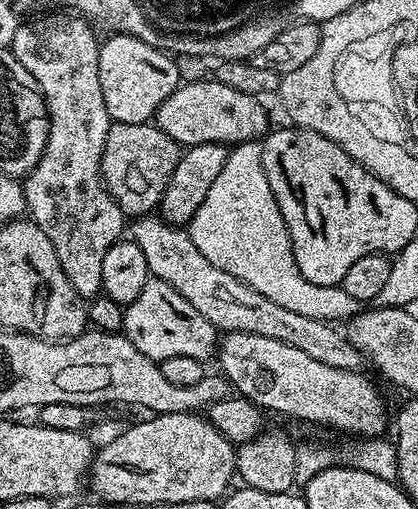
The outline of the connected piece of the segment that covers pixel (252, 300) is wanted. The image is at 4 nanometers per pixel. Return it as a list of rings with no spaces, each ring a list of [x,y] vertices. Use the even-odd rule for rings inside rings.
[[[138,216],[129,223],[128,234],[144,252],[144,260],[148,260],[148,268],[153,277],[164,280],[164,284],[172,284],[204,320],[208,320],[220,332],[252,332],[256,336],[272,336],[272,340],[281,340],[283,344],[292,344],[292,348],[300,348],[300,352],[308,352],[315,360],[323,364],[332,364],[332,368],[361,371],[364,366],[362,354],[352,348],[345,333],[337,325],[324,320],[312,320],[309,316],[299,316],[281,304],[268,300],[268,296],[260,296],[256,288],[236,280],[224,272],[224,268],[216,268],[200,248],[192,241],[189,233],[181,226],[169,224],[161,216]]]

